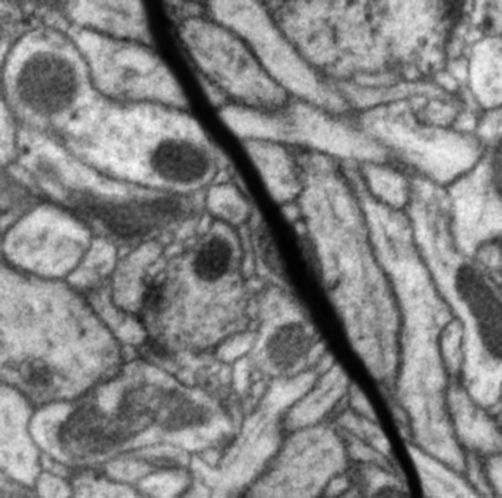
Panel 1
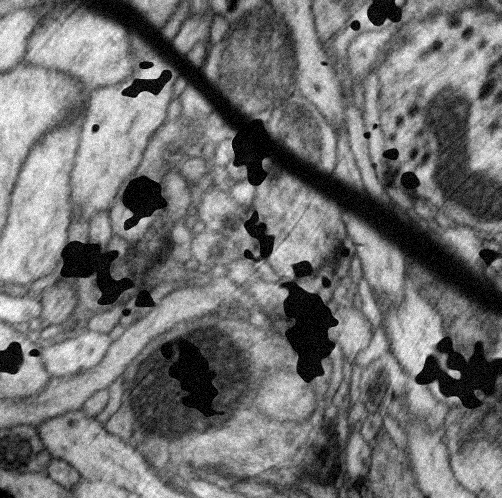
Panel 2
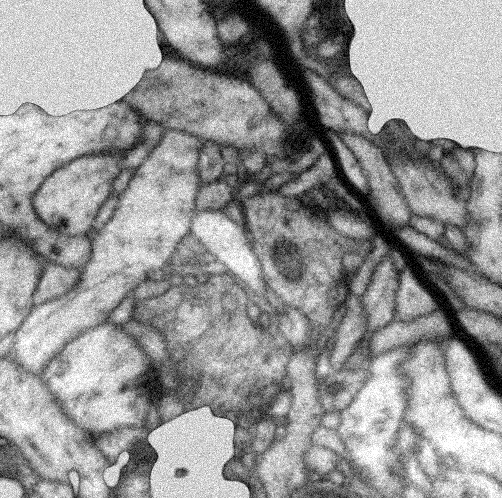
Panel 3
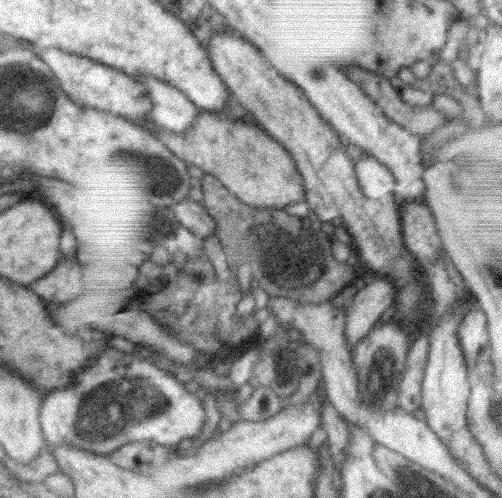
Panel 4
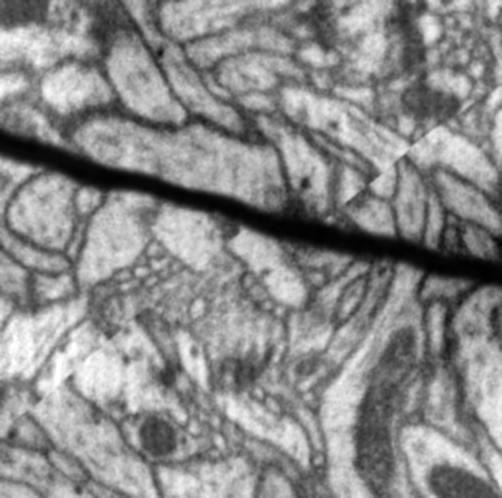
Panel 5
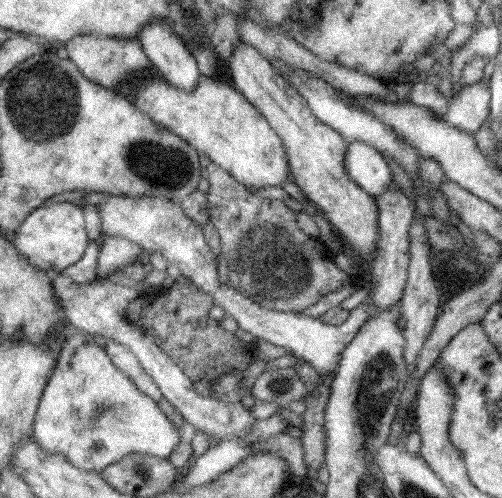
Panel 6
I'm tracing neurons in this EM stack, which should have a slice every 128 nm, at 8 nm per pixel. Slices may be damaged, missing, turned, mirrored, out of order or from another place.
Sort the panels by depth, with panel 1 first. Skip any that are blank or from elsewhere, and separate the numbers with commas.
1, 4, 6, 5, 3, 2

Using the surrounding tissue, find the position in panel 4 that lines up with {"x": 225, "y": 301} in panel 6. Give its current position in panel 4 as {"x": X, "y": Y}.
{"x": 252, "y": 289}

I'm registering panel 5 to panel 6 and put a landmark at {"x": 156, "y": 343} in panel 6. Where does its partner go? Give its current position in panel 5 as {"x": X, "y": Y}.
{"x": 180, "y": 303}

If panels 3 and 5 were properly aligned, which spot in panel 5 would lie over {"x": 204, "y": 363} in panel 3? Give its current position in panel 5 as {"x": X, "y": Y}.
{"x": 193, "y": 344}

